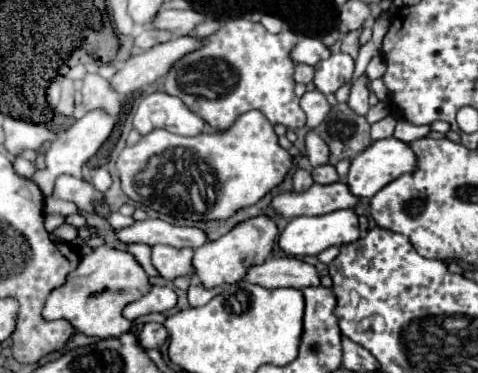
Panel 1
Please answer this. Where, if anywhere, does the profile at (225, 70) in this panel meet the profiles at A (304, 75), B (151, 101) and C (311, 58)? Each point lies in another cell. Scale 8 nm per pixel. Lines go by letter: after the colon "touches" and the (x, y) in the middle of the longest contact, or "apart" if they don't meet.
A: touches (292, 74)
B: touches (185, 105)
C: touches (291, 50)

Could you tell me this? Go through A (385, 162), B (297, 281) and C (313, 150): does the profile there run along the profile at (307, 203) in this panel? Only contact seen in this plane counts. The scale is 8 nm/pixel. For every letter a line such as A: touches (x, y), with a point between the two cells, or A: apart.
A: touches (349, 192)
B: apart
C: apart

